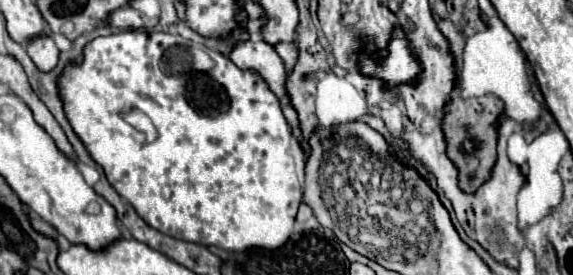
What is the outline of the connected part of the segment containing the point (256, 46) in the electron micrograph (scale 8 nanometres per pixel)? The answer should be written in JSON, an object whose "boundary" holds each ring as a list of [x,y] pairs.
{"boundary":[[[240,41],[232,53],[228,55],[238,67],[242,69],[252,69],[256,71],[266,85],[270,87],[270,91],[280,99],[284,117],[292,129],[292,135],[296,137],[298,143],[302,143],[302,131],[300,131],[300,121],[298,121],[298,113],[294,111],[292,103],[290,103],[290,95],[286,95],[286,67],[282,63],[282,59],[278,57],[278,53],[274,51],[272,45],[260,41],[260,43],[252,43],[252,41]]]}

